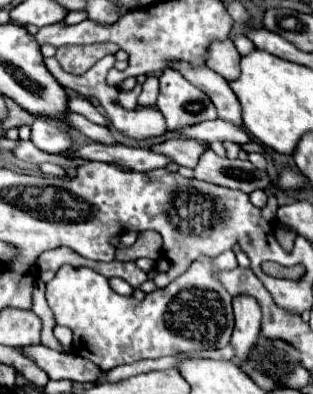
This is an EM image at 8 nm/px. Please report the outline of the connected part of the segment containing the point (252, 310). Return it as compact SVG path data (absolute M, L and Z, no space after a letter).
M241 295L233 299L235 309L235 329L231 337L231 347L235 351L235 359L243 361L251 355L259 339L259 323L261 323L261 307L253 297Z

